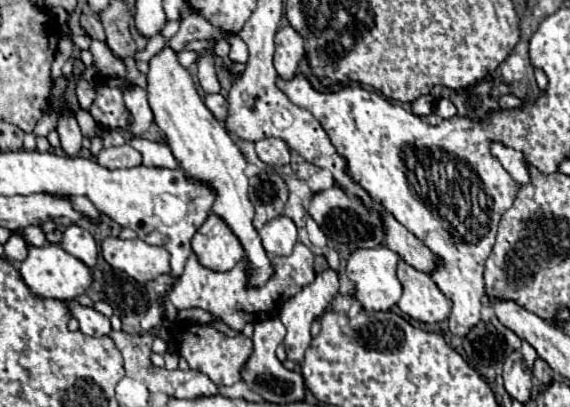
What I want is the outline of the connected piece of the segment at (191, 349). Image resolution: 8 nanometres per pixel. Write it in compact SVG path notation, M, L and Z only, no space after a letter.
M180 325L174 331L174 341L180 345L180 355L188 361L190 369L206 373L220 387L230 387L240 381L240 367L244 367L244 359L248 359L248 351L252 351L252 341L242 333L226 337L208 325Z

